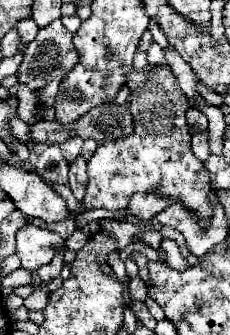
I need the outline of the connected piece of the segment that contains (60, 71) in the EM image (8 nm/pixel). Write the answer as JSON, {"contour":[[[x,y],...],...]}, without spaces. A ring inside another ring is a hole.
{"contour":[[[56,19],[48,27],[40,29],[36,39],[26,47],[24,59],[16,71],[16,79],[20,83],[26,83],[32,91],[40,91],[52,81],[62,81],[76,65],[76,57],[78,53],[72,49],[72,33],[62,25],[60,19]]]}

